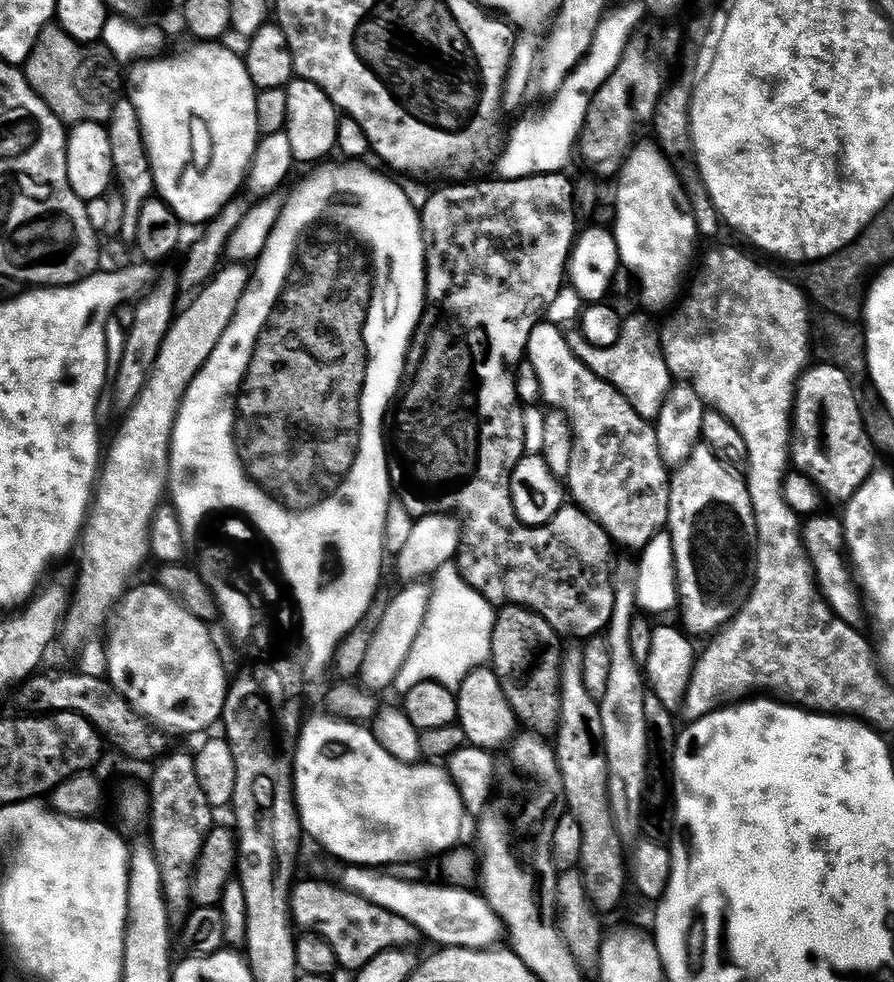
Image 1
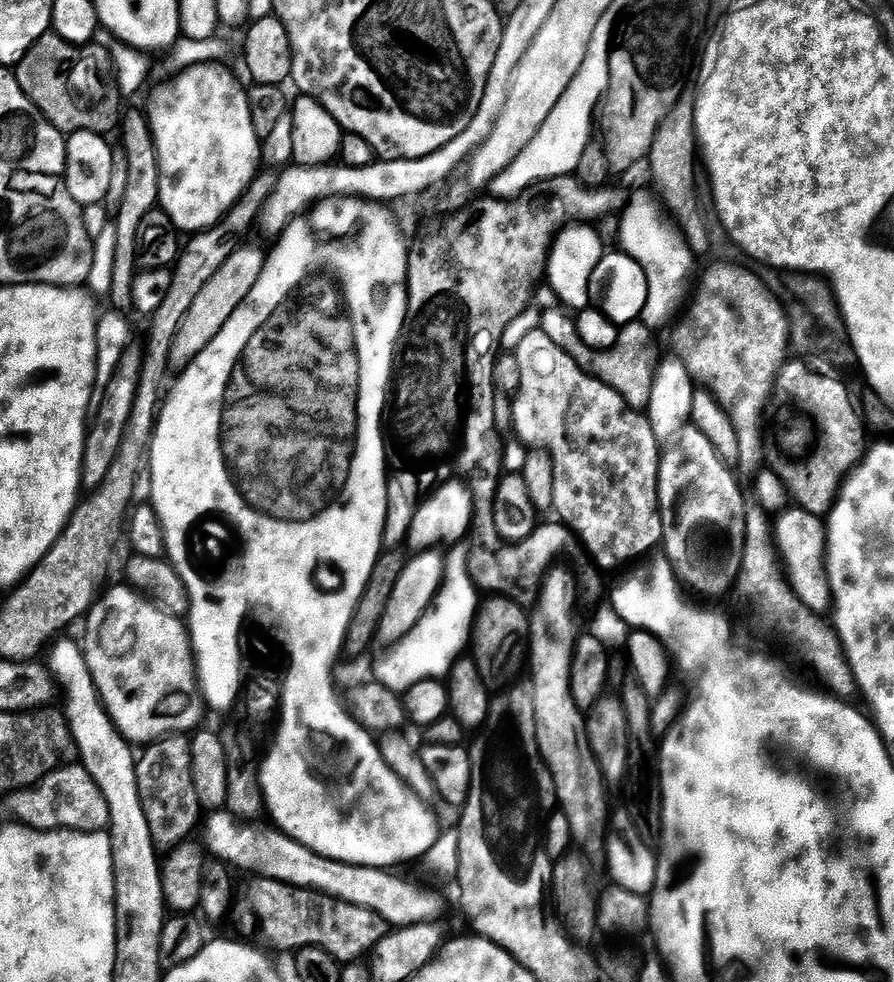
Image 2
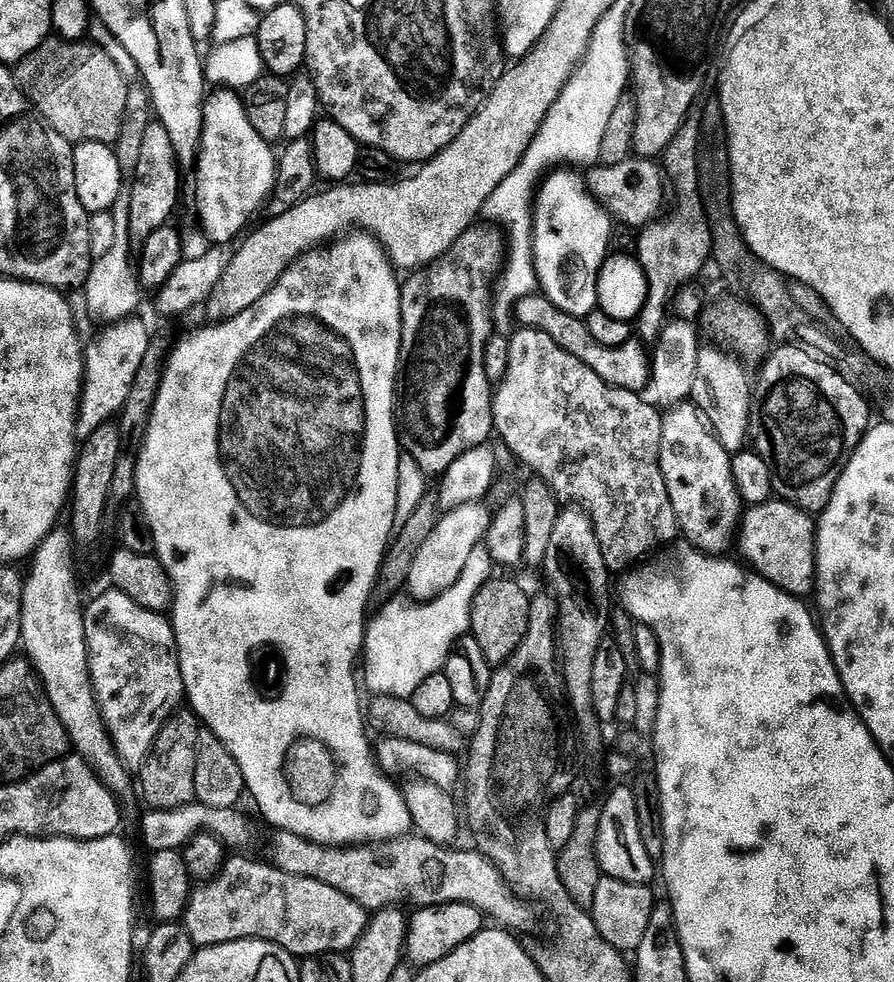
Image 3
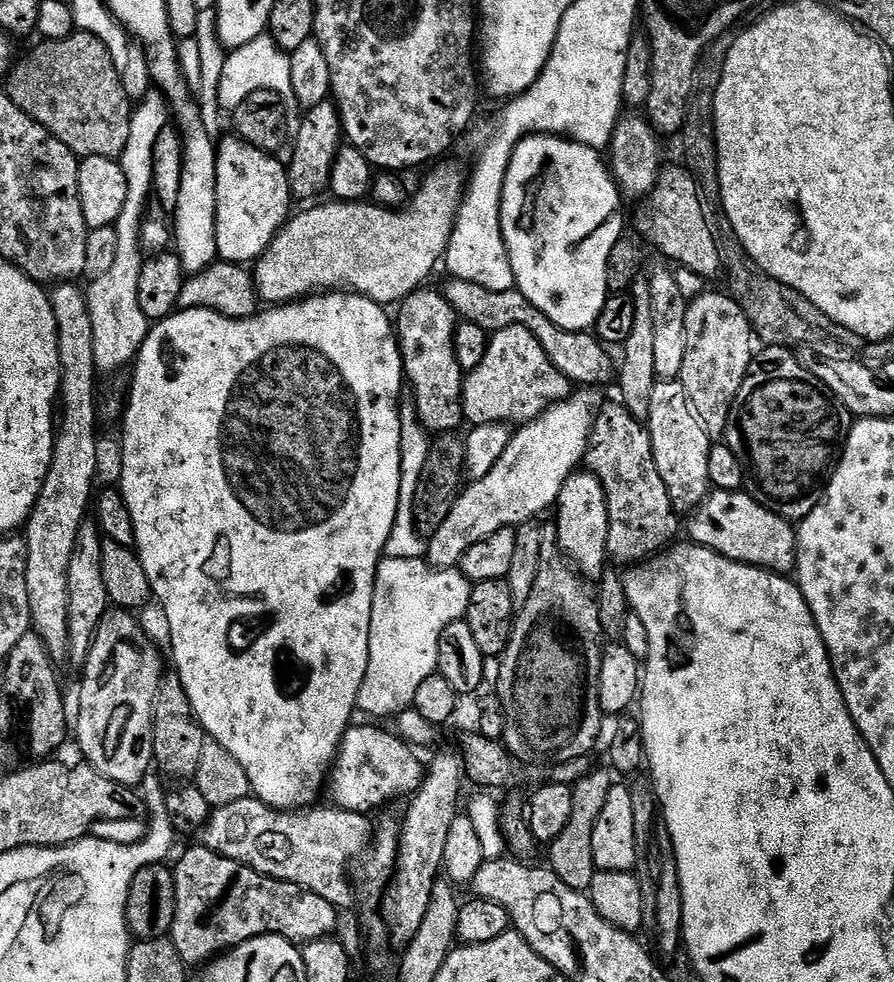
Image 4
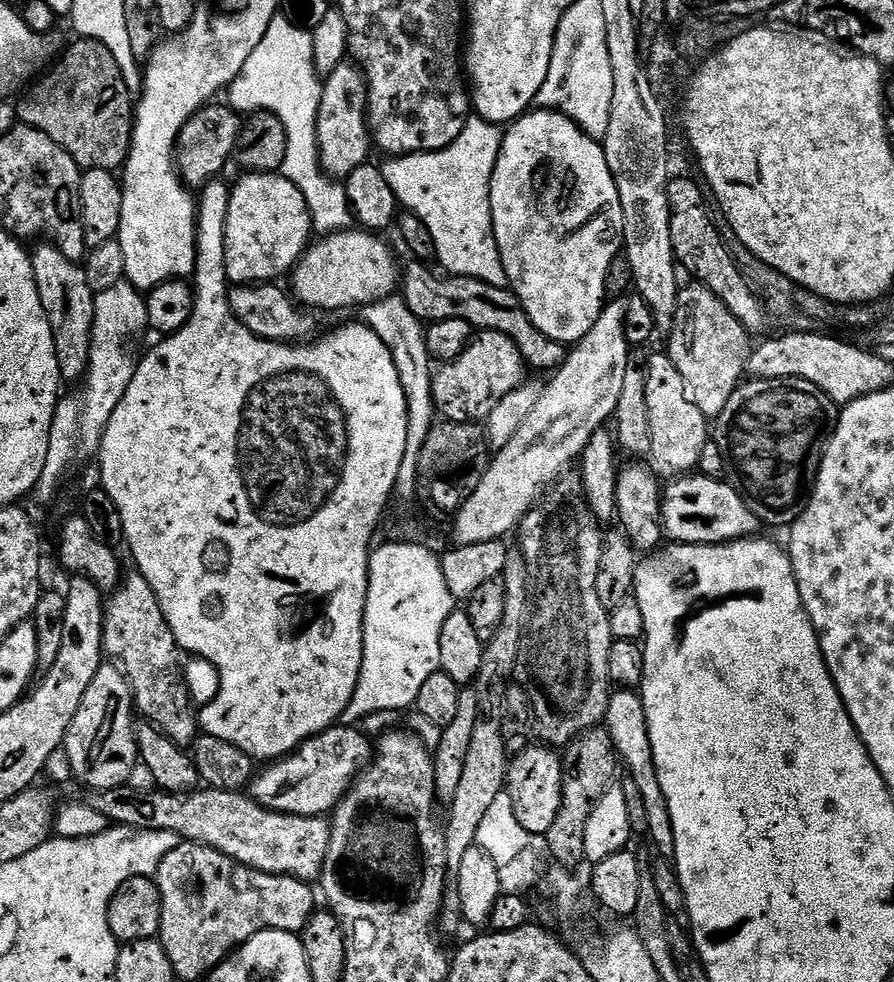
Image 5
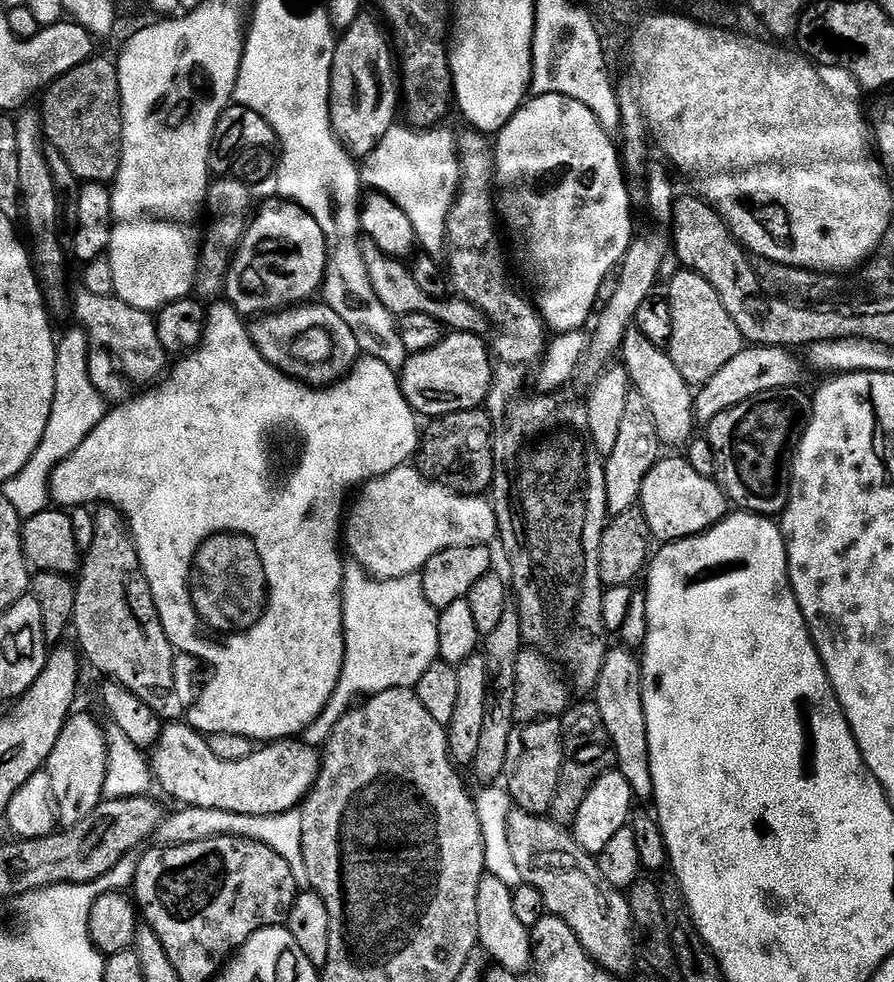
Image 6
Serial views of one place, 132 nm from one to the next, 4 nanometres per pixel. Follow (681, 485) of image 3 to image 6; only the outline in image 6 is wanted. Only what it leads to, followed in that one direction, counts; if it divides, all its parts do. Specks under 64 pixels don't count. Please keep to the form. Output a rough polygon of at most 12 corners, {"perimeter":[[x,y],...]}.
{"perimeter":[[632,326],[619,349],[661,445],[698,428],[694,388]]}

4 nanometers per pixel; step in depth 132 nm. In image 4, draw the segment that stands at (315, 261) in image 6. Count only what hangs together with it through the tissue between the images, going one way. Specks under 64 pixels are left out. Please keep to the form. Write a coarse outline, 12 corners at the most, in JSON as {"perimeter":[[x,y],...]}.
{"perimeter":[[216,153],[217,254],[248,266],[294,204],[275,155]]}

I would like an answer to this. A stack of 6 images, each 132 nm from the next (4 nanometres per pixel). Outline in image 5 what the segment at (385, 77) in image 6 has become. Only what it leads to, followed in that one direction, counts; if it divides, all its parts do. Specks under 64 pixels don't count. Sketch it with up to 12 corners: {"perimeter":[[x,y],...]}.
{"perimeter":[[343,62],[321,87],[321,167],[346,180],[372,150],[368,83]]}

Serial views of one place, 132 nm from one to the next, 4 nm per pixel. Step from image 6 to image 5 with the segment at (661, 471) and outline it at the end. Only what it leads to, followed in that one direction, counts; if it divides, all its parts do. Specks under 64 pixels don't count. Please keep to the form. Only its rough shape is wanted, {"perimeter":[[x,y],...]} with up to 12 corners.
{"perimeter":[[684,474],[662,492],[677,544],[757,535],[748,500],[720,480]]}

